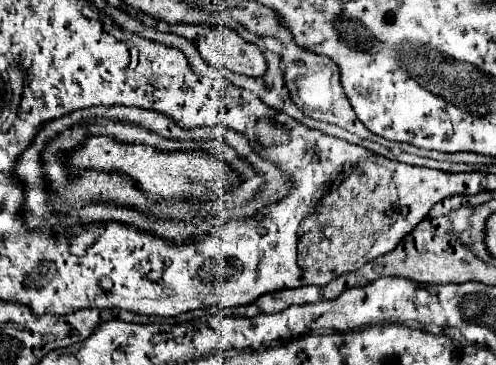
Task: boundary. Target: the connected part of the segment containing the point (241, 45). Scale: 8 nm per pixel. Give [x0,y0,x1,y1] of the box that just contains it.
[147,15,267,79]

